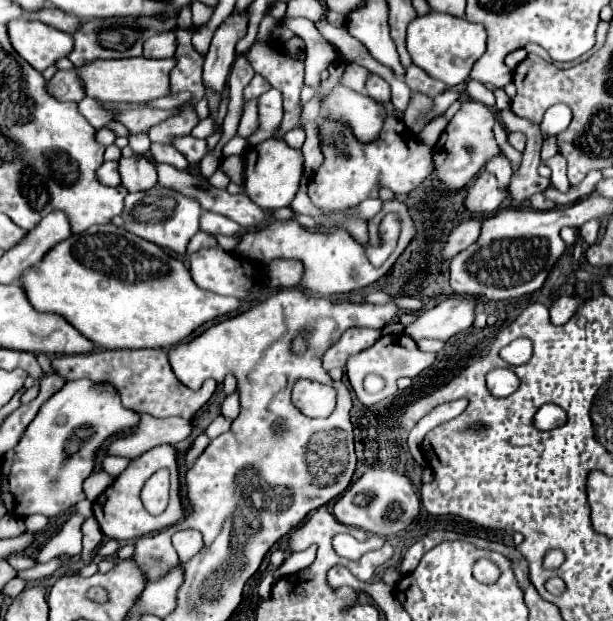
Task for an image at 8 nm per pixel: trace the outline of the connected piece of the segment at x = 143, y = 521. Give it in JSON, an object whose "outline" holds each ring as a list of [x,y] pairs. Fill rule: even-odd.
{"outline":[[[162,444],[156,446],[152,450],[148,450],[146,454],[142,454],[140,458],[130,462],[130,468],[126,468],[116,480],[114,484],[108,486],[106,492],[102,492],[98,496],[98,500],[92,506],[94,510],[94,518],[100,524],[100,530],[112,538],[112,540],[134,540],[140,538],[144,534],[150,532],[158,532],[162,528],[168,528],[172,524],[176,524],[178,520],[184,518],[184,508],[182,508],[182,500],[180,500],[180,480],[178,480],[178,450],[170,444]],[[160,468],[170,468],[172,472],[172,490],[170,490],[170,504],[168,508],[160,514],[160,516],[152,516],[146,512],[146,508],[142,506],[140,500],[140,490],[144,486],[144,482]]]}

